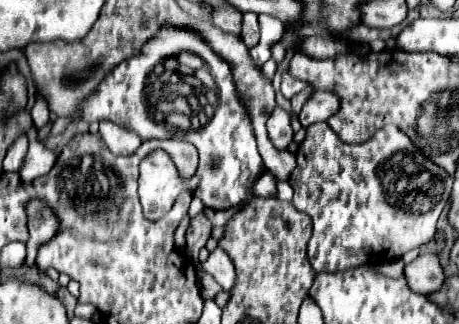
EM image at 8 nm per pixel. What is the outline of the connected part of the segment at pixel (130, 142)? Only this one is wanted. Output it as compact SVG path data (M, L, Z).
M106 120L100 122L100 134L102 134L102 140L106 142L106 146L110 150L114 150L116 156L130 156L142 144L142 140L134 132L128 132Z

